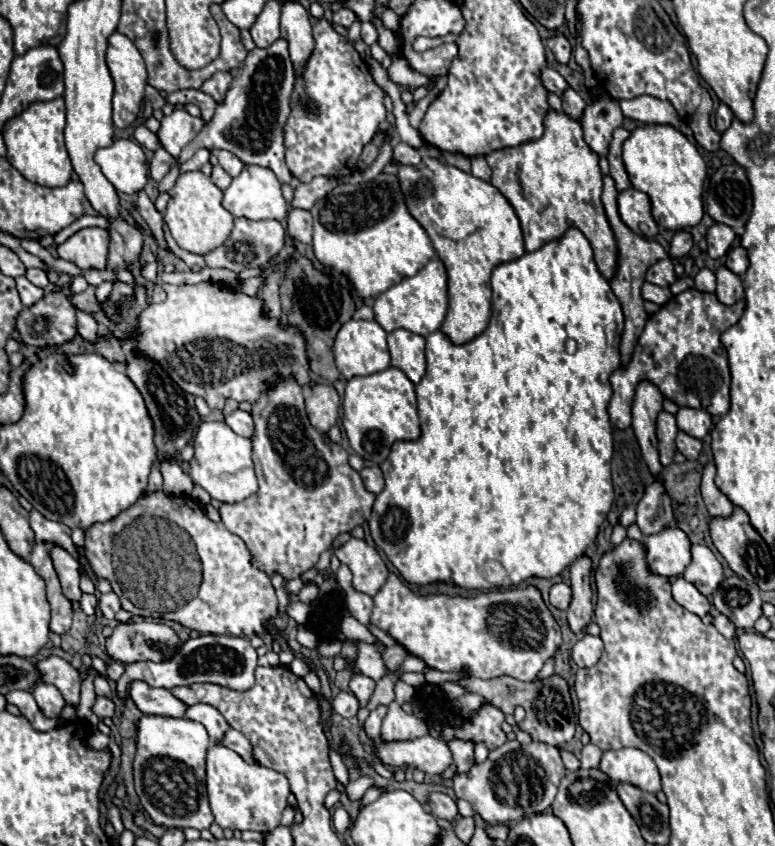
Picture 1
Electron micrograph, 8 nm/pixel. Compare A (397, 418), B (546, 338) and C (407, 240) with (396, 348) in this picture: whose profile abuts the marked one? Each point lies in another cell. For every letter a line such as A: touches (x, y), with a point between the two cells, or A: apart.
A: touches (403, 373)
B: touches (426, 361)
C: apart

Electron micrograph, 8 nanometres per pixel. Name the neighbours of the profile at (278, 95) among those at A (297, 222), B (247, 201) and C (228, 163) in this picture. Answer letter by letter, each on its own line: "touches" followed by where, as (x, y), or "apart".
A: apart
B: touches (269, 169)
C: touches (231, 153)

